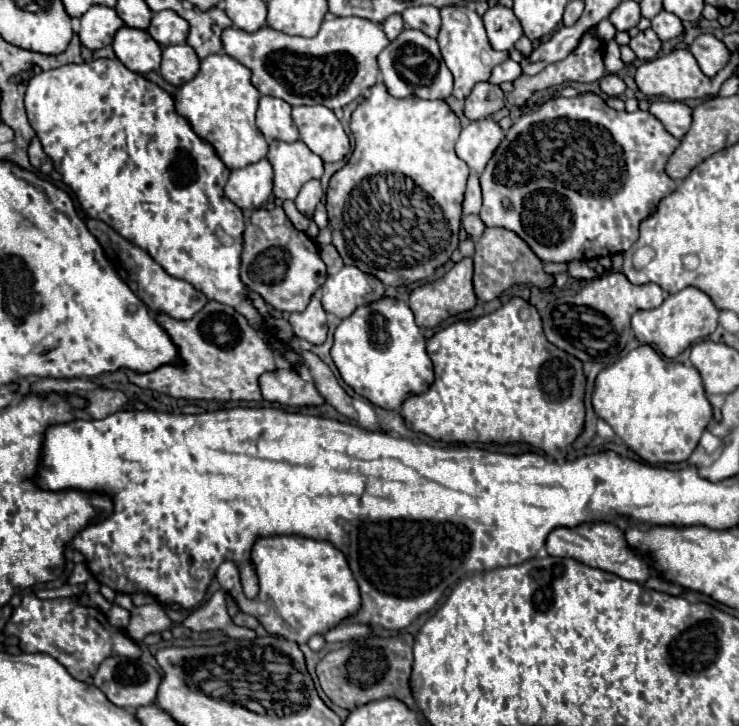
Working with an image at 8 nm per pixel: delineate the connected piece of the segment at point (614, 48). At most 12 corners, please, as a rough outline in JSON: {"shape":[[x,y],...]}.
{"shape":[[609,42],[605,48],[607,72],[619,72],[625,68],[619,44]]}

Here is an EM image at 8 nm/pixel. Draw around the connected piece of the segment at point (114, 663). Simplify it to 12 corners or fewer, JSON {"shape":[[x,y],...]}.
{"shape":[[103,660],[93,684],[119,708],[149,706],[161,672],[141,660]]}

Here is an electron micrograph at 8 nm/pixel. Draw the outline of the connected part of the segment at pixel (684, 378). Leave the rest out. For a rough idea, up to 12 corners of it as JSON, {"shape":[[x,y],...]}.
{"shape":[[647,344],[599,372],[593,410],[649,464],[713,420],[697,368]]}

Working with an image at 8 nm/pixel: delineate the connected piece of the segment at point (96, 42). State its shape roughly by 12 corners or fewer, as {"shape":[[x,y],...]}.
{"shape":[[95,4],[81,16],[81,44],[105,48],[123,20]]}

